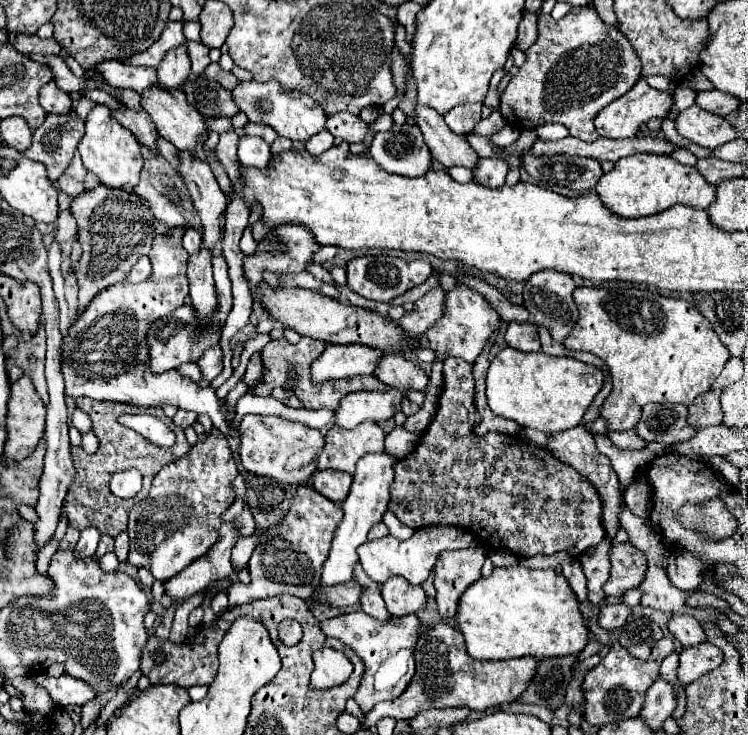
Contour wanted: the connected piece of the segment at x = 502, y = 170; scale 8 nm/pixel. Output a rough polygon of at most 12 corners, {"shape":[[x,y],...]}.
{"shape":[[479,158],[473,180],[499,188],[509,168],[501,158]]}

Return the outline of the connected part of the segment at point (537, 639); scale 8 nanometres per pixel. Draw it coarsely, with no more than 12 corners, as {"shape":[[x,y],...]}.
{"shape":[[495,568],[461,596],[477,660],[571,656],[589,628],[565,576]]}

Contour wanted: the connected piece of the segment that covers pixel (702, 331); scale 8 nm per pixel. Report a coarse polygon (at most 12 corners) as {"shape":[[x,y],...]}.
{"shape":[[577,288],[563,346],[607,362],[609,430],[691,406],[731,358],[687,300]]}

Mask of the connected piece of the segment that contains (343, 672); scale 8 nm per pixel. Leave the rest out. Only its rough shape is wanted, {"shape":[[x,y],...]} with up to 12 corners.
{"shape":[[331,648],[313,654],[311,690],[343,684],[353,672],[347,656]]}

